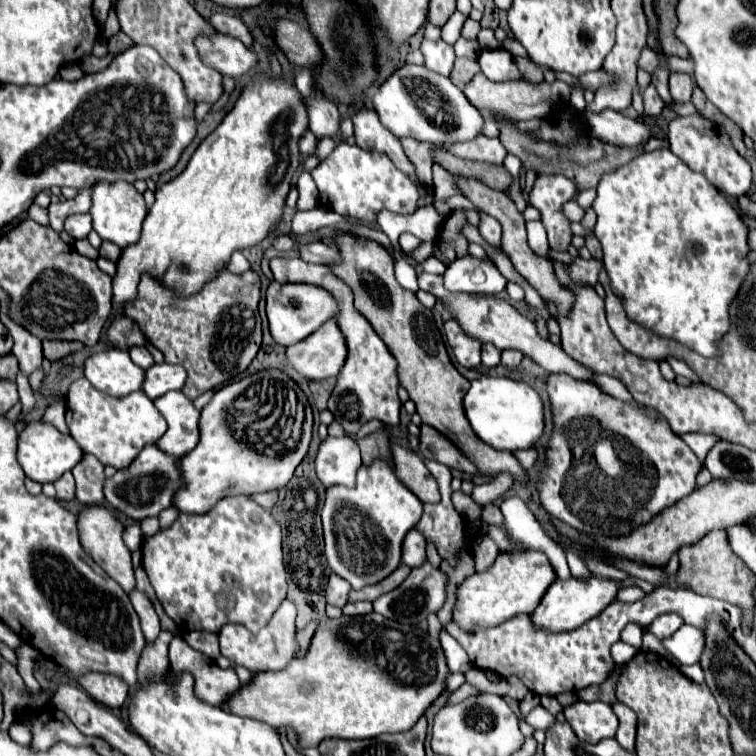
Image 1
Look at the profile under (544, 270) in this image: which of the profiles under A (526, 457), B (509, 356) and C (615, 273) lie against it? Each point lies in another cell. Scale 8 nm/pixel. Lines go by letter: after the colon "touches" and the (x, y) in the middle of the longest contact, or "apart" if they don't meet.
A: apart
B: apart
C: apart

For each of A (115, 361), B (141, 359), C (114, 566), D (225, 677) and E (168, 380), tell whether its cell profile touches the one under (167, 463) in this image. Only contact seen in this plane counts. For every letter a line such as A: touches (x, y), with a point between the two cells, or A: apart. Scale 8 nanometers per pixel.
A: apart
B: apart
C: touches (112, 508)
D: apart
E: apart

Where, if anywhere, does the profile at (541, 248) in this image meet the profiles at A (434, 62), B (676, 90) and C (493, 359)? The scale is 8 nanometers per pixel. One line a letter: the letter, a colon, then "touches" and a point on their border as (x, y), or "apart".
A: apart
B: apart
C: apart

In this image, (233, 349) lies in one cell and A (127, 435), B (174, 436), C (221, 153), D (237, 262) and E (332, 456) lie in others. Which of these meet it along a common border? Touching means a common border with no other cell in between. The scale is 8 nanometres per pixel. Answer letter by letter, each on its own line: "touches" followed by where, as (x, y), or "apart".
A: apart
B: touches (186, 396)
C: touches (165, 289)
D: touches (236, 273)
E: apart

